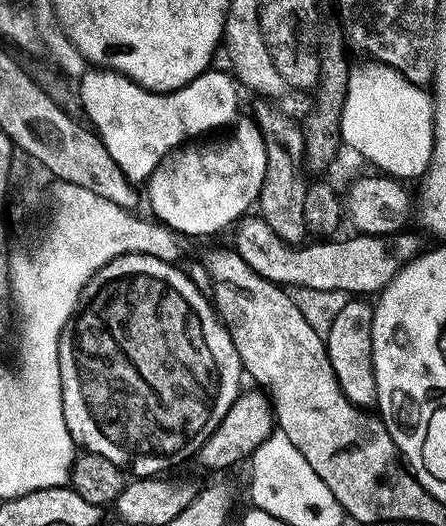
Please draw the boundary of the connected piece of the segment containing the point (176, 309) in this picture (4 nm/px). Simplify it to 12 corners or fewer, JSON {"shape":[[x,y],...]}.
{"shape":[[128,255],[74,325],[84,453],[159,478],[202,453],[243,363],[208,293]]}

